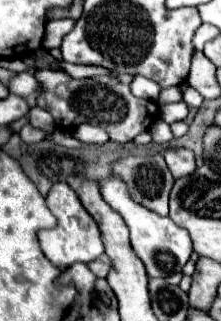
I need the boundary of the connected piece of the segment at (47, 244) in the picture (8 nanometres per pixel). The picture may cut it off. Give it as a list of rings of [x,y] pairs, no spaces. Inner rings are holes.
[[[55,182],[47,194],[47,206],[53,212],[53,216],[57,218],[57,226],[51,230],[43,230],[37,232],[39,244],[43,254],[59,268],[69,268],[75,262],[91,262],[95,258],[99,258],[103,254],[103,242],[101,242],[101,234],[99,228],[95,226],[95,220],[87,214],[87,210],[81,208],[81,202],[77,198],[77,194],[69,188],[67,182]]]

